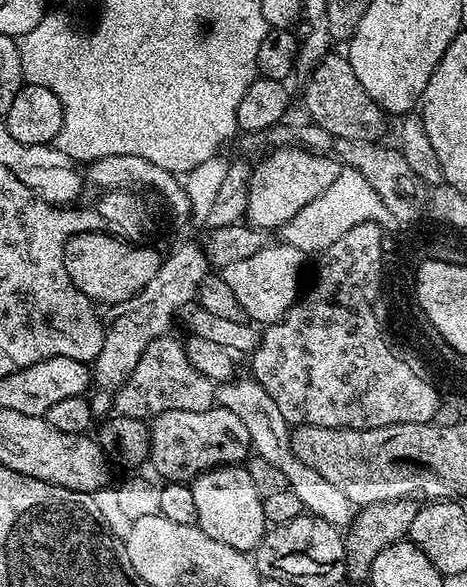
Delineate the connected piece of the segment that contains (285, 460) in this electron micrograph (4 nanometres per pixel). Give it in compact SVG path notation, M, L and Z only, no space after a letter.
M237 378L231 385L221 386L218 391L219 406L230 409L230 413L234 413L234 417L238 417L242 425L246 425L251 450L257 456L264 458L270 466L280 469L285 474L288 482L287 490L298 495L298 500L301 501L303 510L307 514L326 521L331 527L347 528L354 518L353 503L348 500L346 493L342 493L342 489L330 485L326 477L310 469L292 452L290 424L284 420L282 413L278 413L274 397L270 397L270 393L266 393L266 389L262 389L262 385L256 382L255 378L247 378L240 380Z

